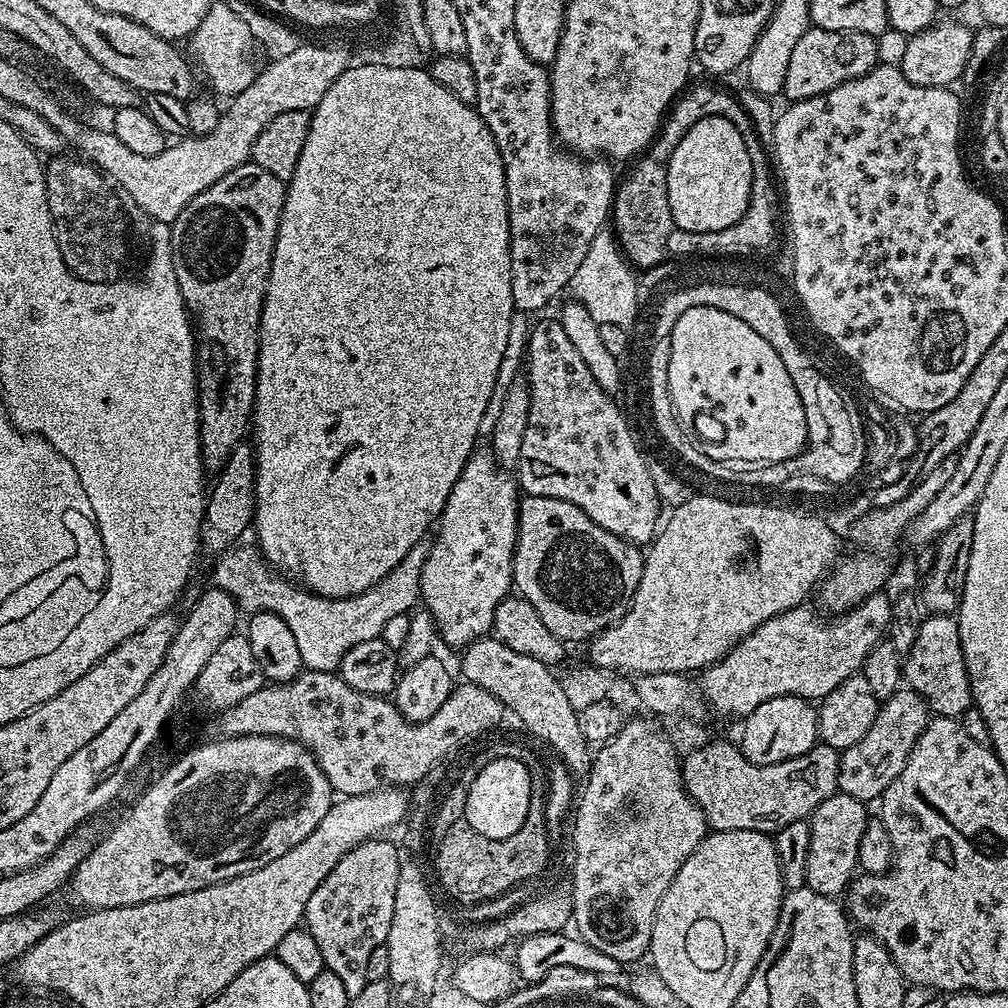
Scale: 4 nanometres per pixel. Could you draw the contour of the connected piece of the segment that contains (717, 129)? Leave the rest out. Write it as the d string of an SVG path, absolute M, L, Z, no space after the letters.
M707 116L682 134L682 142L674 146L674 154L668 163L666 190L670 194L670 214L673 215L675 227L682 232L717 232L726 230L738 222L748 212L748 203L752 193L752 155L746 150L738 126L725 116Z

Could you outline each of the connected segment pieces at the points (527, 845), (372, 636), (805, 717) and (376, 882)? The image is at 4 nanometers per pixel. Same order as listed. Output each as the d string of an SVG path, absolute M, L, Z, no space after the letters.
M532 792L526 822L522 822L522 826L514 830L510 838L486 838L478 834L478 830L471 828L467 820L454 822L454 826L450 826L439 837L440 845L436 848L436 876L440 879L441 886L457 900L457 905L482 903L483 900L494 899L524 881L537 879L536 875L548 864L548 837L550 831L546 822L546 808L540 808L540 792Z
M424 542L413 546L406 558L402 558L402 562L398 562L398 566L394 566L394 570L390 570L390 574L383 576L373 588L368 588L360 596L345 596L343 600L317 596L315 592L297 586L291 579L274 574L255 547L240 547L233 546L218 557L211 583L235 596L237 605L243 611L245 608L245 613L278 614L278 618L290 626L290 634L294 634L294 642L298 642L298 654L302 654L302 665L310 672L336 672L346 650L358 646L358 642L380 639L382 626L386 626L387 620L394 618L394 614L411 613L421 603L422 566L426 566L429 547Z
M801 696L770 698L770 702L762 702L758 710L743 717L744 729L740 732L738 747L745 756L762 758L765 764L798 758L798 754L806 754L806 750L813 748L820 740L816 713L813 701L804 700Z
M388 838L368 840L347 852L310 894L304 911L303 927L318 942L325 969L342 978L349 997L357 996L368 985L370 954L387 945L390 922L394 922L394 892L398 890L402 857L384 839Z

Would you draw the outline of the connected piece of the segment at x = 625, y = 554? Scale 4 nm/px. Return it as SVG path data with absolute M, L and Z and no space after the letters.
M525 495L520 502L518 534L512 563L512 583L515 591L538 610L550 634L559 640L591 641L610 625L617 624L626 614L638 582L642 582L645 553L628 540L602 530L582 509L562 498Z

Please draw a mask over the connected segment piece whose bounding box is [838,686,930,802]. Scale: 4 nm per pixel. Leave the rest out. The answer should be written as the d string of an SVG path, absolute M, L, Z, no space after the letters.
M901 686L894 694L890 694L890 698L882 701L878 714L874 718L874 726L870 726L870 730L866 730L866 735L859 742L854 742L854 746L840 752L839 791L850 794L850 798L858 798L865 802L879 801L886 786L890 786L890 782L894 782L894 778L902 774L902 766L906 766L906 758L910 758L910 750L914 750L914 742L918 742L922 730L926 730L929 719L928 703L913 688Z

